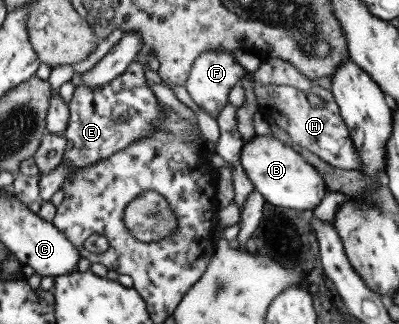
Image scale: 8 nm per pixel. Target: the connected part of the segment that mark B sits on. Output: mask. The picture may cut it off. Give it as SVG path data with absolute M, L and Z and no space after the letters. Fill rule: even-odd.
M256 135L250 141L245 141L240 154L240 164L244 172L265 202L299 211L314 210L328 194L326 183L318 170L308 164L300 153L284 145L276 137Z

